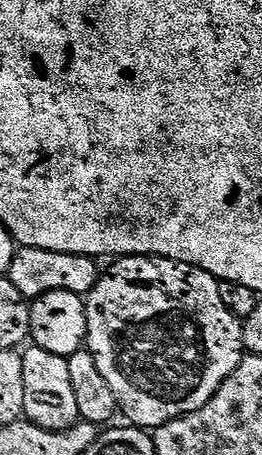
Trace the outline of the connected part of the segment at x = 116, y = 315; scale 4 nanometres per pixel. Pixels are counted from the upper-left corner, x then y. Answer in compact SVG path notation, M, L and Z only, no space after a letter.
M120 256L112 264L115 265L108 272L106 269L100 275L99 281L93 286L93 290L88 292L85 297L87 305L87 342L85 348L86 351L93 354L93 362L97 362L97 370L101 370L105 382L109 382L109 390L113 390L119 403L119 412L122 415L127 415L131 419L128 421L134 427L154 430L169 423L170 420L176 420L178 416L184 416L201 406L205 406L211 401L213 394L217 394L219 387L227 381L229 374L233 374L233 370L237 370L237 366L243 361L245 355L243 339L241 338L243 322L233 314L229 314L225 302L221 302L219 281L216 280L215 276L197 266L160 256Z

